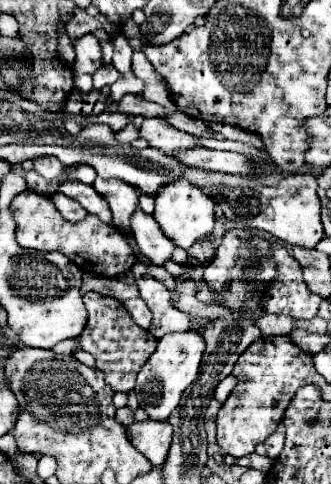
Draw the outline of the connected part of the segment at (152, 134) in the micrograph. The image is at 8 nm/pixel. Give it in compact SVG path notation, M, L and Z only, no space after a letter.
M144 119L140 127L140 137L148 141L150 147L162 153L178 153L188 151L194 145L194 137L174 129L164 119Z

